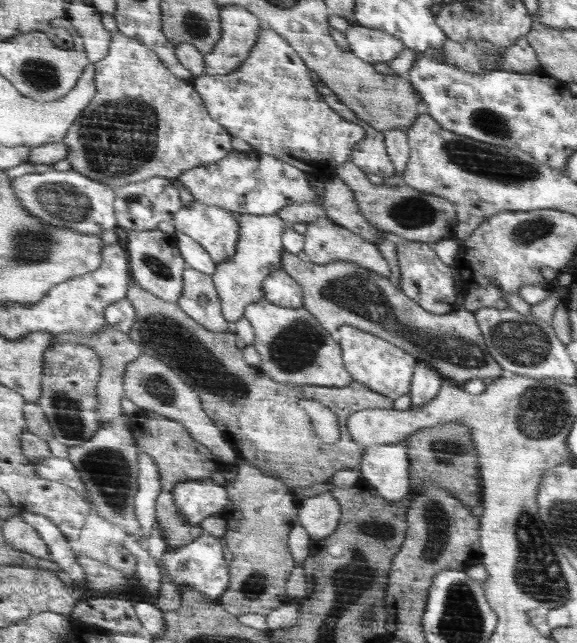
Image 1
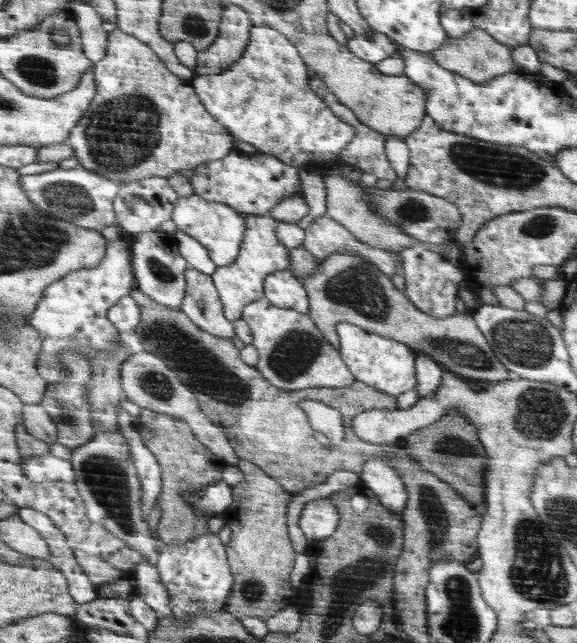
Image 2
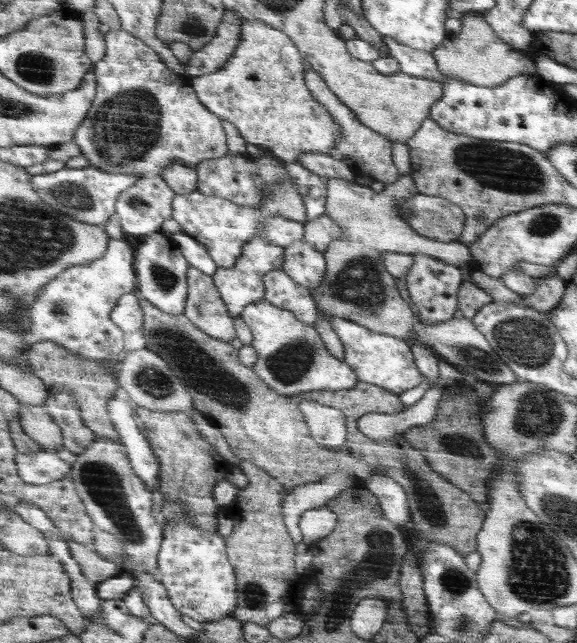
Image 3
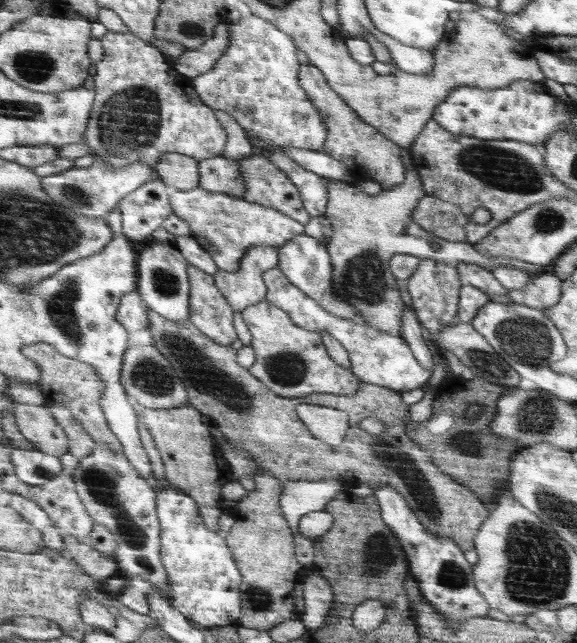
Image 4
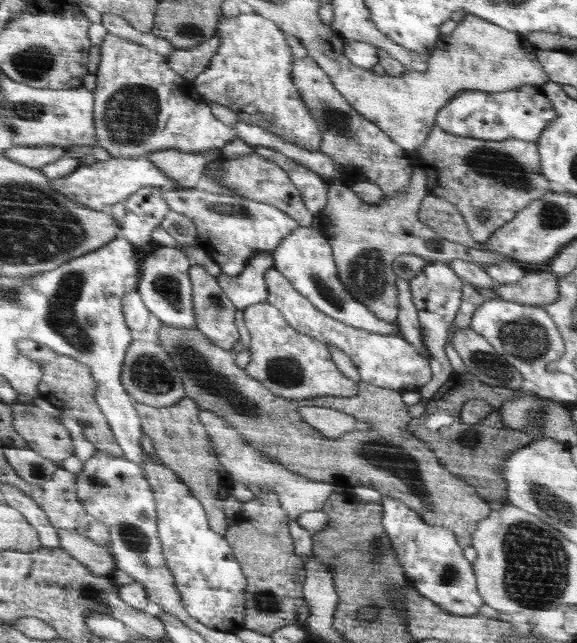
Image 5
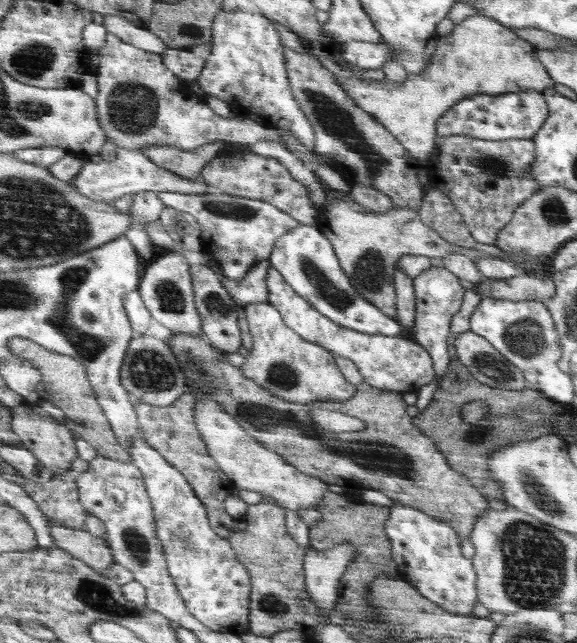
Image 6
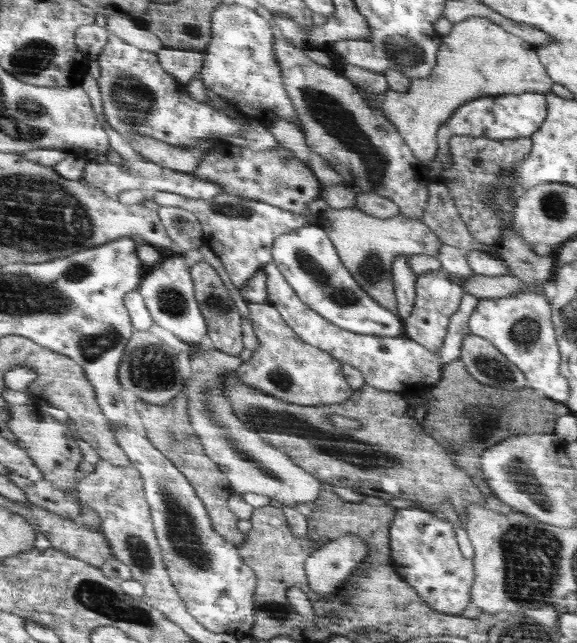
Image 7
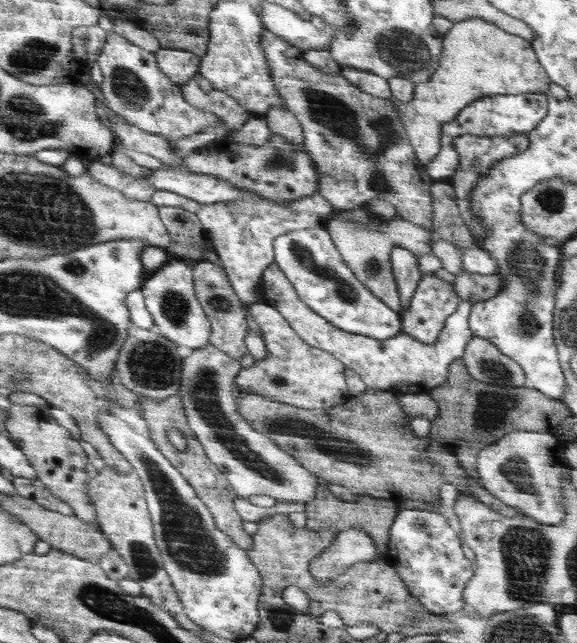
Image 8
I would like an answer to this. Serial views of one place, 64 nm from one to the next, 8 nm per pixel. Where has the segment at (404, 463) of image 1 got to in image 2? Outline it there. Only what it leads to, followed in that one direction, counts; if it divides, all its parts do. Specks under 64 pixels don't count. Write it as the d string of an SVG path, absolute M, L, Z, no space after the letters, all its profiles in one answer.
M368 460L360 481L374 491L382 506L393 513L406 515L408 499L407 485L404 484L396 468L384 460Z

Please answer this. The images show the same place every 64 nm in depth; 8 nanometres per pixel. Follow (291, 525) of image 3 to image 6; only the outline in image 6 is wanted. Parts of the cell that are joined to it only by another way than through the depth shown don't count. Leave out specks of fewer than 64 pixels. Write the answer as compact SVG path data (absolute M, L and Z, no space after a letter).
M197 390L196 400L196 422L199 430L203 433L204 440L207 441L219 466L230 476L236 489L243 491L254 491L263 494L268 498L272 496L280 503L280 506L291 510L302 510L303 508L316 508L319 505L321 494L326 491L328 484L319 478L308 476L300 472L294 465L290 465L277 452L272 452L264 448L252 438L240 425L240 422L220 405L220 401L204 395L201 390Z

